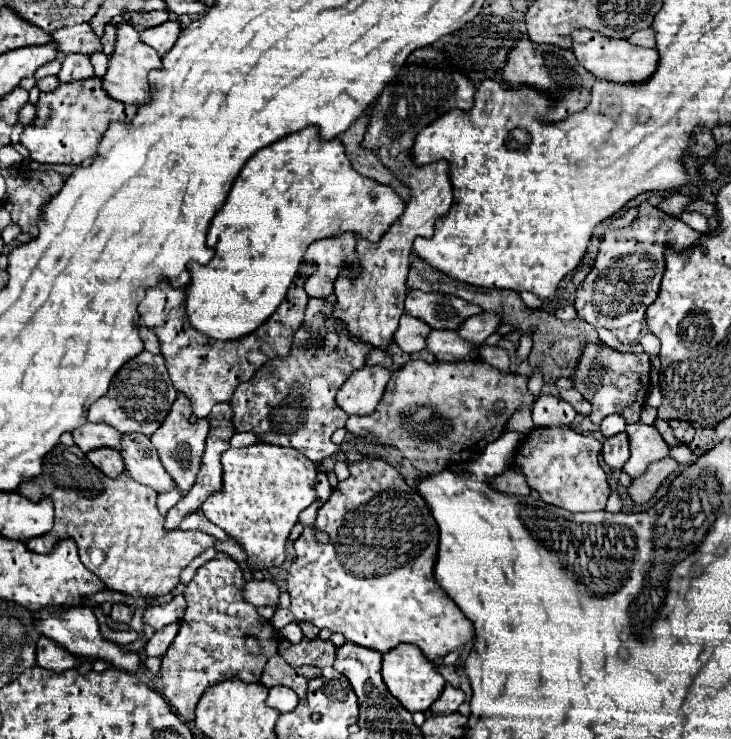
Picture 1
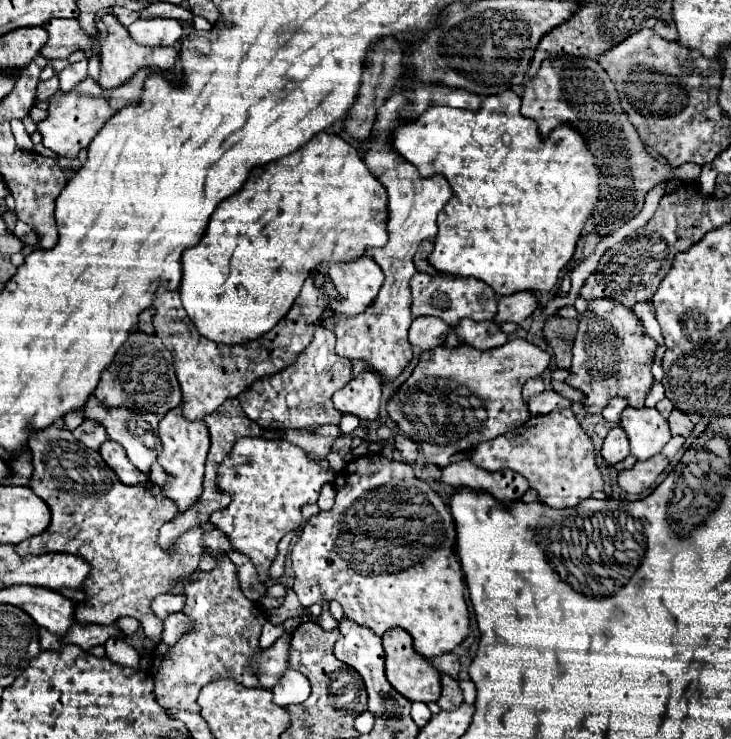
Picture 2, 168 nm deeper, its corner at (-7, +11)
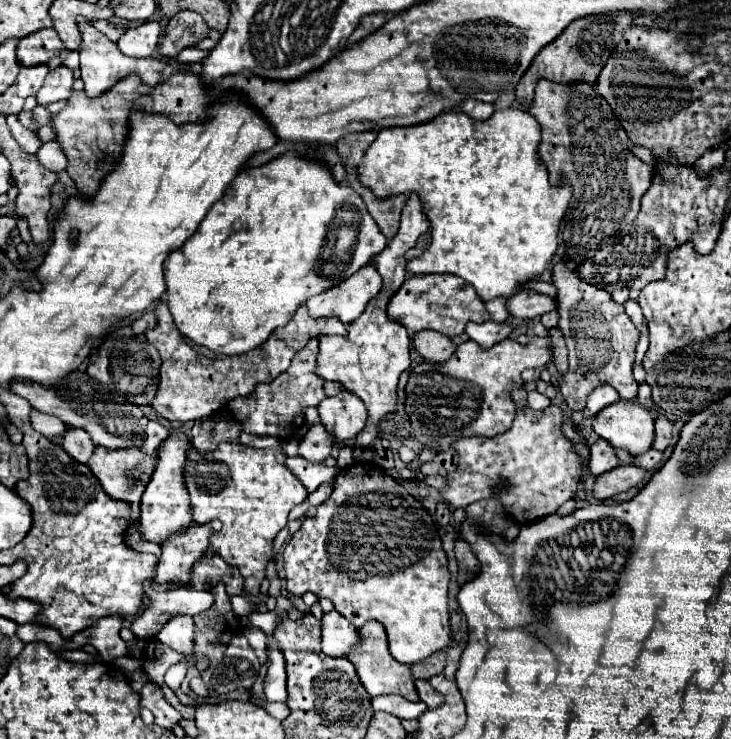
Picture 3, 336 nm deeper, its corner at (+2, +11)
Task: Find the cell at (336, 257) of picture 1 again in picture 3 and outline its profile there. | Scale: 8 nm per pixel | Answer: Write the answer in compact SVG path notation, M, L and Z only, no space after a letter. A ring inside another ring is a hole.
M365 265L341 285L335 285L321 295L307 301L309 315L339 317L343 323L353 323L367 307L367 303L381 291L381 277L373 265Z

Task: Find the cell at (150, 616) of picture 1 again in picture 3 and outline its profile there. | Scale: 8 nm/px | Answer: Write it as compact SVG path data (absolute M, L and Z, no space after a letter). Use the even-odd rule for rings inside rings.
M153 587L149 597L151 607L147 607L143 615L139 615L129 627L137 639L153 639L167 619L177 615L197 615L215 603L209 591L195 589Z

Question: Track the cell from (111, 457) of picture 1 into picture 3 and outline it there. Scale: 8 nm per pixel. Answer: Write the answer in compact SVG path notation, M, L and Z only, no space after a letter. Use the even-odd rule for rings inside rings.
M97 447L93 457L89 459L89 469L99 479L99 483L103 485L103 491L111 499L127 501L131 505L131 523L137 523L139 501L141 501L141 495L147 487L147 481L151 479L151 473L155 471L155 461L157 461L157 453L145 455L139 447L135 447L135 449L103 449L103 447ZM135 469L139 469L139 475L131 475L131 471L135 471Z

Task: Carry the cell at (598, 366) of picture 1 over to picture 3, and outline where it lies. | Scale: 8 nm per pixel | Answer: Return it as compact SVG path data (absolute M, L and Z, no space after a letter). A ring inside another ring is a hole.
M565 261L555 263L553 271L553 285L557 289L557 303L559 303L559 331L565 337L565 345L569 351L569 369L565 375L559 377L559 391L573 411L585 409L585 401L589 393L609 383L613 385L621 399L633 401L637 397L637 381L633 379L633 361L635 361L635 345L639 331L633 321L627 317L623 305L615 303L611 295L595 285L583 281L575 269L569 269Z

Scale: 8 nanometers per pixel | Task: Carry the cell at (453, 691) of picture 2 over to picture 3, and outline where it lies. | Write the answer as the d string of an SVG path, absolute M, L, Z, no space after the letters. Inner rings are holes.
M417 679L417 681L415 681L415 687L417 687L417 693L419 693L419 699L421 699L429 709L435 709L435 707L439 707L439 705L445 701L445 697L443 697L441 693L437 693L437 691L429 685L429 681L425 681L425 679Z

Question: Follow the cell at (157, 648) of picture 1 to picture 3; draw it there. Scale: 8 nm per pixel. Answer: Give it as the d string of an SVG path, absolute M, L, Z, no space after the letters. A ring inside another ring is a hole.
M191 615L173 617L163 625L163 629L157 635L157 641L177 651L189 653L193 649L193 631L195 631L195 623Z

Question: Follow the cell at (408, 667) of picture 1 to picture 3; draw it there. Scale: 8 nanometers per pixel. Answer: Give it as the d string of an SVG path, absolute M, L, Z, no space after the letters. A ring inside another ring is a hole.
M369 621L367 625L359 627L359 635L361 635L361 643L355 649L347 651L347 657L355 665L357 675L361 679L363 687L367 689L367 693L371 697L375 697L375 695L401 695L407 701L419 701L419 695L415 693L415 685L413 685L415 679L411 675L411 669L407 665L395 661L389 655L387 635L385 635L383 625L379 625L377 621Z

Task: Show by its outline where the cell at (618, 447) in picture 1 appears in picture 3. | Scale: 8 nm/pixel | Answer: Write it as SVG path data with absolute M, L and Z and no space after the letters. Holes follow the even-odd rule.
M597 441L595 445L591 445L591 459L589 459L589 471L591 475L601 475L607 473L611 469L615 469L619 465L619 459L613 451L613 447L607 441Z

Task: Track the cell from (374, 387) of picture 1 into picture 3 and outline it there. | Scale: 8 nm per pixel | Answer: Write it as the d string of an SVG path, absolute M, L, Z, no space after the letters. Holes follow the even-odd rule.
M345 391L323 399L317 409L323 427L335 437L337 445L345 445L347 439L355 439L367 423L367 409L363 401Z

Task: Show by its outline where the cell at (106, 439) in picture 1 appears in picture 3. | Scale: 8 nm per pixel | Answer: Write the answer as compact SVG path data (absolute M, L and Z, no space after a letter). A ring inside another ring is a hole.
M69 429L63 437L63 449L69 453L71 459L87 463L91 453L95 451L95 445L91 443L91 437L83 429Z

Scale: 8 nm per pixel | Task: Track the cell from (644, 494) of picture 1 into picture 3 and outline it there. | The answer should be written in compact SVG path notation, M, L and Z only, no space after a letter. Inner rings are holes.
M619 465L619 467L615 467L615 469L603 473L595 479L593 497L599 499L599 501L611 499L613 495L619 495L623 491L633 489L645 475L647 475L647 471L643 471L641 467Z

